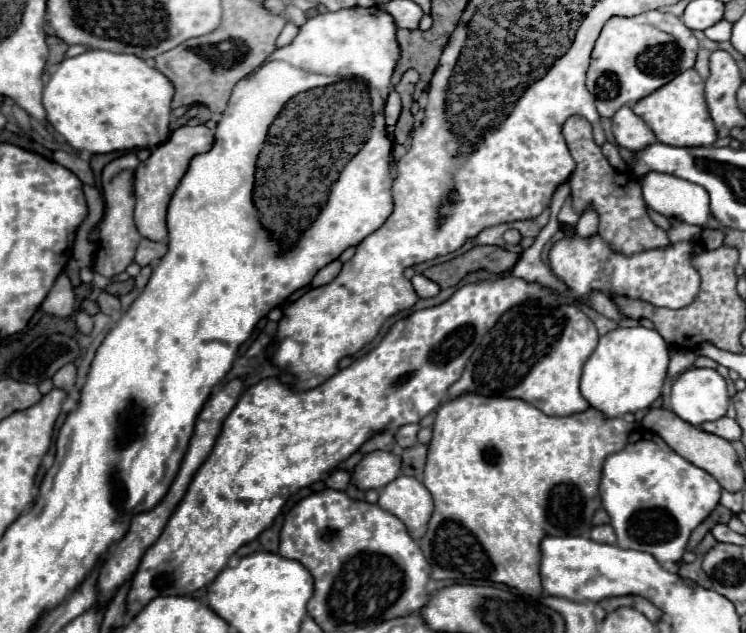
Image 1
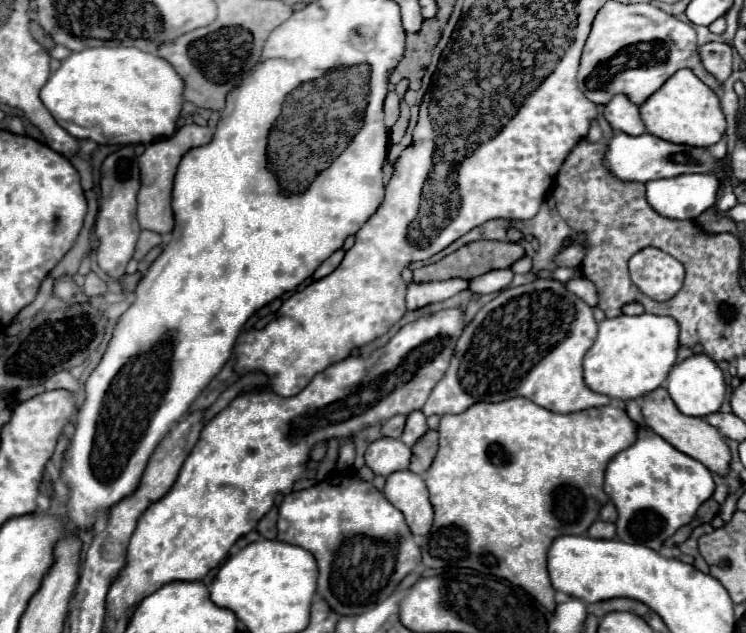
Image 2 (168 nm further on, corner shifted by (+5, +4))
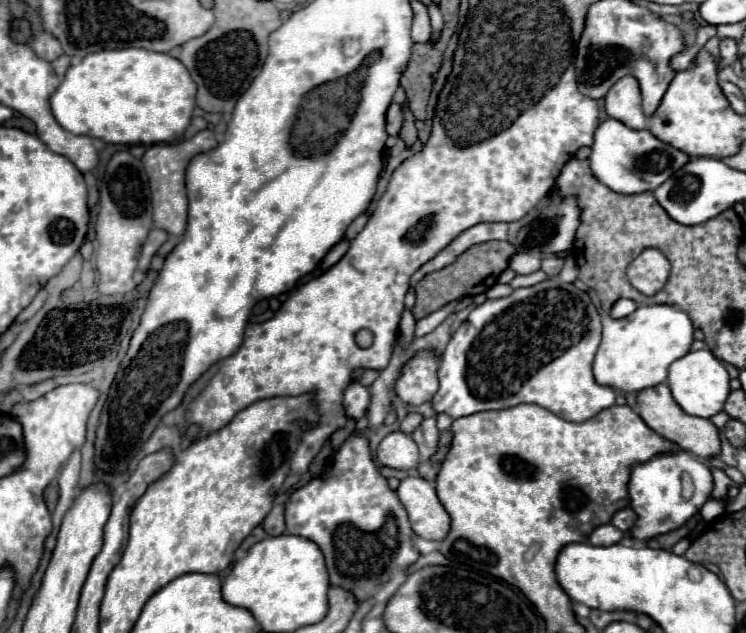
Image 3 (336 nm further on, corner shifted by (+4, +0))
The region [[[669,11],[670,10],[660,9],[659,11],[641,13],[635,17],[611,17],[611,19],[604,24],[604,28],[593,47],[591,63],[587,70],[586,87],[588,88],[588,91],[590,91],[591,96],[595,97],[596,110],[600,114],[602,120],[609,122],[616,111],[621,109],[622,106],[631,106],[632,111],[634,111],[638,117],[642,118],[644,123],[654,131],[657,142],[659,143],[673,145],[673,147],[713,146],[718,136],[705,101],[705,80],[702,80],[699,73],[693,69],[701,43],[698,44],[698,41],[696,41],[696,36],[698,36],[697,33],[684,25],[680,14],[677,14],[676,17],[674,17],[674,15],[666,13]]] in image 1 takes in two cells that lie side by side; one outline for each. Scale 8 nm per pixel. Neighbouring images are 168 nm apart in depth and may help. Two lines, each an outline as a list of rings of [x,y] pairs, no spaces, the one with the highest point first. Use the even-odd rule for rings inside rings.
[[[670,10],[648,11],[635,17],[611,17],[596,40],[591,53],[591,63],[587,70],[586,87],[595,97],[596,110],[602,120],[610,121],[622,106],[631,106],[650,95],[656,89],[672,81],[687,69],[694,68],[701,43],[696,41],[697,33],[688,29],[682,22],[680,14],[670,15]]]
[[[693,68],[639,99],[631,108],[654,131],[659,143],[673,147],[713,146],[718,138],[705,101],[705,80]]]

